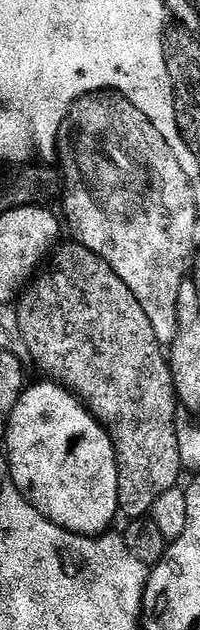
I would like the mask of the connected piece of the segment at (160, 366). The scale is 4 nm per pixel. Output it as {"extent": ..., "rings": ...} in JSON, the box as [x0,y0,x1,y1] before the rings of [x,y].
{"extent":[16,241,184,520],"rings":[[[77,241],[70,243],[70,245],[57,248],[56,254],[52,259],[54,264],[46,272],[43,270],[21,292],[20,298],[17,300],[16,310],[20,321],[20,329],[22,330],[22,340],[24,345],[28,345],[28,353],[32,363],[35,363],[46,374],[43,376],[47,380],[59,383],[73,395],[77,395],[112,437],[114,448],[116,449],[116,457],[118,458],[118,510],[123,516],[126,515],[125,518],[127,520],[140,519],[149,516],[152,505],[156,505],[156,497],[161,497],[163,493],[168,493],[168,489],[179,486],[180,480],[178,478],[184,474],[182,458],[180,457],[180,445],[178,444],[178,428],[180,426],[178,411],[180,412],[180,404],[174,393],[174,375],[170,372],[168,355],[164,350],[164,346],[157,340],[156,332],[152,329],[152,324],[147,314],[144,313],[140,301],[133,296],[128,285],[96,253],[92,253],[86,246]]]}

